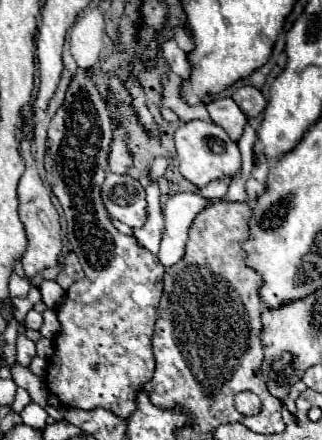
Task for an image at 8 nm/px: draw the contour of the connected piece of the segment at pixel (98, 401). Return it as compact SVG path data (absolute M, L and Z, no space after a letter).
M79 69L69 85L63 113L55 113L49 123L49 159L45 159L45 165L47 183L65 211L67 237L83 265L85 279L71 285L63 307L57 309L61 331L55 337L55 353L47 365L45 383L63 407L101 407L129 419L135 409L135 391L151 381L155 371L151 337L165 267L133 235L119 233L103 207L101 185L111 139L113 123L93 73Z

